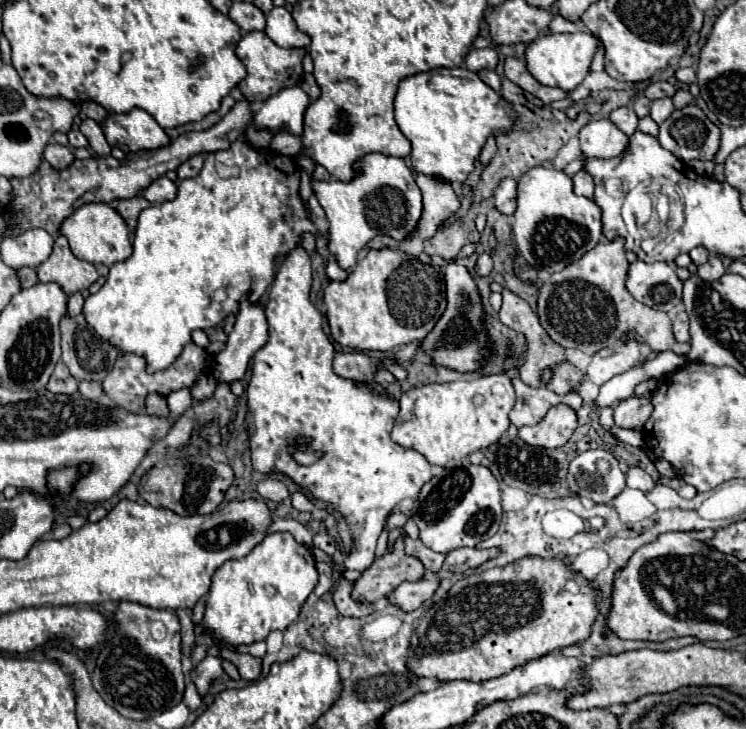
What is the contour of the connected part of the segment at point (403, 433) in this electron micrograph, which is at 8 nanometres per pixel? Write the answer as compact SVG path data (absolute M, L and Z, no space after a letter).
M516 370L494 376L474 376L448 384L426 384L412 388L400 398L400 414L392 428L392 440L404 448L418 450L430 464L444 466L454 458L464 458L474 450L488 448L508 430L508 412L516 394L510 384Z

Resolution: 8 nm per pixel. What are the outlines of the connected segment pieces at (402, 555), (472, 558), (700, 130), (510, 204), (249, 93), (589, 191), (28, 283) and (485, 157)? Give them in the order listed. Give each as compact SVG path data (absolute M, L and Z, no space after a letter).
M402 538L396 542L394 552L386 552L382 558L364 570L362 578L356 580L352 598L358 602L376 602L392 594L402 582L414 582L424 576L424 566L414 556L408 556L402 546Z
M456 548L450 554L446 554L444 566L442 570L450 570L450 572L464 572L470 568L480 566L482 562L486 562L488 558L496 556L498 550L478 550L478 548Z
M688 104L682 110L674 110L674 114L660 124L658 142L682 162L712 162L720 148L720 128L712 124L696 104Z
M504 178L496 186L492 198L494 198L494 208L496 210L500 210L502 214L512 216L512 212L516 212L516 180Z
M244 32L234 52L248 70L246 78L238 84L248 102L264 102L268 96L272 96L272 92L280 92L280 88L300 84L302 80L302 58L306 54L304 48L280 48L264 32Z
M580 170L580 172L572 178L572 182L574 182L574 192L576 192L578 196L586 196L586 198L592 198L592 196L594 196L594 180L592 180L592 176L590 176L588 172Z
M20 268L18 270L18 278L20 278L22 288L32 288L38 282L38 276L36 276L34 268Z
M490 136L490 138L488 138L488 142L486 142L486 146L482 148L480 158L478 158L478 160L480 160L480 164L484 164L484 166L486 166L486 164L494 158L494 154L496 154L496 142L494 142L494 138Z

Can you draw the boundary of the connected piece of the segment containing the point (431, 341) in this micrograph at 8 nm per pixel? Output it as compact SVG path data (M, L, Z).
M448 262L444 266L444 282L446 282L448 308L442 314L442 318L436 322L436 328L422 340L422 350L430 352L434 362L440 366L448 366L462 374L476 372L476 368L482 364L482 358L490 354L486 350L488 336L484 334L484 328L482 328L484 310L482 310L478 288L470 272L456 262Z

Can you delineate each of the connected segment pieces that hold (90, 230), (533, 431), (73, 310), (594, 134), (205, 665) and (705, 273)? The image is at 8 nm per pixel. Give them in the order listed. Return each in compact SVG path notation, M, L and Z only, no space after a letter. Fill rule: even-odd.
M84 204L82 208L74 210L62 224L60 234L68 238L70 248L76 258L88 260L92 264L106 264L112 266L116 262L126 260L132 254L130 234L122 220L122 216L108 204Z
M558 404L550 408L548 414L538 424L518 428L518 436L530 446L558 448L568 442L576 426L578 426L576 412L570 406Z
M76 292L76 294L72 294L72 296L68 298L68 314L70 314L70 316L80 314L80 312L82 312L82 306L84 306L84 296L82 296L80 292Z
M596 120L580 130L580 150L586 158L612 158L624 152L628 136L610 120Z
M206 656L200 664L194 666L194 670L190 674L190 680L194 682L198 694L204 698L210 692L212 682L218 680L222 674L224 674L222 660L220 658L214 658L214 656Z
M710 256L706 264L698 266L698 276L700 276L702 280L706 280L706 282L718 280L724 272L726 272L726 270L724 270L724 266L722 266L722 262L720 262L718 256Z

